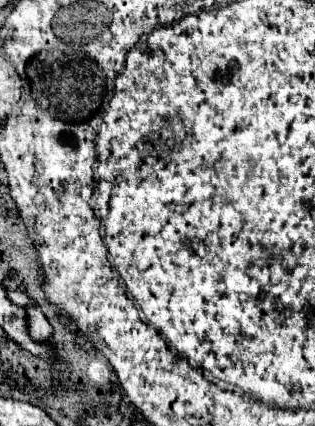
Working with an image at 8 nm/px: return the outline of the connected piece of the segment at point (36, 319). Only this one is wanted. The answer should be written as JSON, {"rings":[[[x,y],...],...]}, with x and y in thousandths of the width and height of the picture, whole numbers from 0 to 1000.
{"rings":[[[121,718],[83,723],[83,732],[95,742],[95,789],[121,803],[165,803],[165,765],[140,732]]]}

